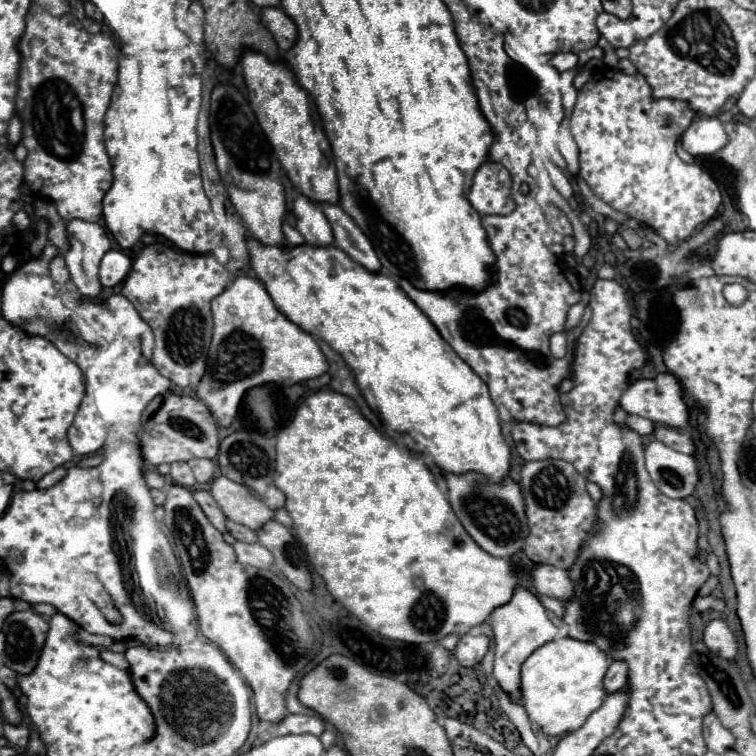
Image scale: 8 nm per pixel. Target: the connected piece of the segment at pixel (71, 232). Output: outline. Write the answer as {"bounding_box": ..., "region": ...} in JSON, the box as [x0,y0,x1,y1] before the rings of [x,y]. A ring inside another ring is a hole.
{"bounding_box":[64,219,112,299],"region":[[[72,219],[66,231],[70,239],[70,249],[64,259],[72,275],[72,283],[84,297],[96,299],[102,293],[102,285],[98,281],[98,267],[104,253],[112,247],[110,237],[102,225],[82,219]]]}

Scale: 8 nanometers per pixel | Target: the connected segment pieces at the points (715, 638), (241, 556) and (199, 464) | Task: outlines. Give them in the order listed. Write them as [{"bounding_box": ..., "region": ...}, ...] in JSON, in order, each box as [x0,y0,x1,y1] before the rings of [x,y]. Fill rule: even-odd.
[{"bounding_box":[704,619,736,659],"region":[[[714,619],[706,625],[704,629],[704,643],[710,651],[716,651],[716,655],[724,659],[734,659],[736,657],[736,639],[730,631],[730,627],[722,619]]]},{"bounding_box":[234,541,274,569],"region":[[[236,541],[234,543],[234,551],[238,555],[238,561],[242,565],[250,565],[250,567],[256,567],[256,569],[270,569],[274,565],[274,559],[272,559],[272,553],[260,545],[260,543],[240,543]]]},{"bounding_box":[188,459,216,483],"region":[[[192,459],[188,463],[194,469],[194,475],[196,475],[198,483],[210,483],[214,479],[216,467],[214,467],[212,459]]]}]

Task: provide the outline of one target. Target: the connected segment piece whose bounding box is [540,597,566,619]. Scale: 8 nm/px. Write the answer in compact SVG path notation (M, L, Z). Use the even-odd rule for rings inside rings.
M542 597L540 601L542 601L542 603L544 603L544 607L546 607L546 609L550 609L550 611L552 611L556 617L560 617L560 619L564 617L564 613L566 613L566 611L564 611L564 605L562 605L562 601L558 601L558 599L552 599L552 597Z

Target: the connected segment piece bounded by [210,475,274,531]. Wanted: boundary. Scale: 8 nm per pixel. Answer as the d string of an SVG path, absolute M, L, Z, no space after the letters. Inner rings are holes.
M216 477L210 483L210 493L222 507L224 515L234 523L258 531L266 521L274 519L274 511L242 483L234 483L228 477Z

